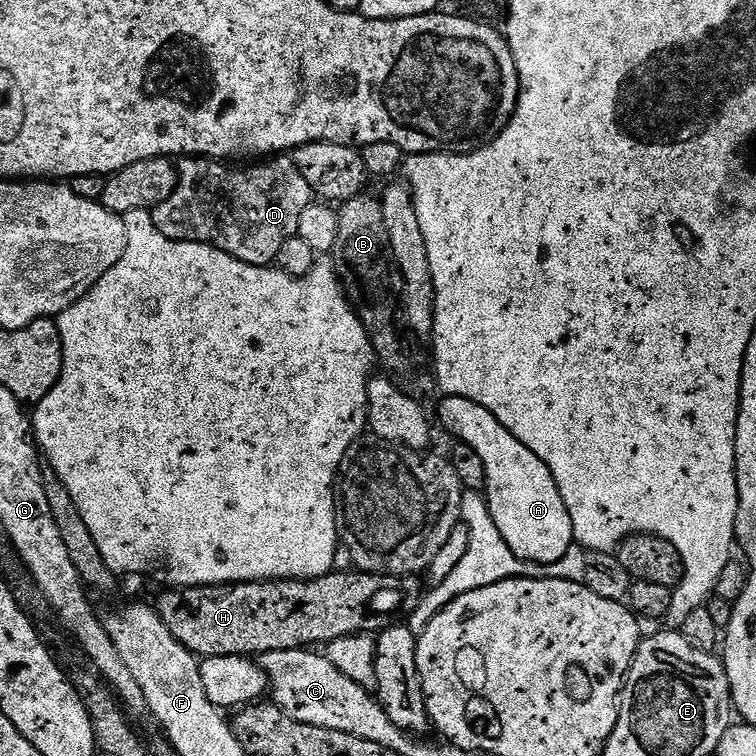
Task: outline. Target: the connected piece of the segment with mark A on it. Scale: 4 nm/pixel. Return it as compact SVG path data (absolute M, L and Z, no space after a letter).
M444 396L439 401L440 424L459 443L470 446L478 458L482 458L482 466L486 466L486 499L490 518L498 526L507 546L518 559L530 563L546 564L558 562L566 550L574 545L572 527L570 526L570 510L566 510L566 502L562 502L562 494L558 494L558 486L554 482L554 474L534 454L534 450L526 450L486 406L478 406L478 402L470 402L470 398Z

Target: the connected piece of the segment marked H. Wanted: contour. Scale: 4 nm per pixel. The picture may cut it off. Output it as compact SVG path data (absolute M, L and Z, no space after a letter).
M333 570L313 580L258 580L251 584L203 584L201 588L172 586L164 590L168 592L161 594L160 601L155 601L154 607L159 612L162 622L166 622L170 634L174 634L174 638L178 642L182 642L182 646L189 648L193 656L197 658L206 656L246 656L252 658L257 654L273 652L274 650L290 650L291 648L303 648L305 646L324 646L330 640L337 640L343 636L357 636L359 632L369 634L385 632L387 628L395 628L401 621L409 617L418 606L422 597L422 589L420 590L419 579L416 576L375 576L369 572L361 572L359 570L351 570L352 572L340 571Z

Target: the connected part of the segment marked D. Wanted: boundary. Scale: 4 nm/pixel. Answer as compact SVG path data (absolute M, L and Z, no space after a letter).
M280 154L275 158L265 159L257 168L240 168L244 166L229 166L227 163L218 160L209 160L207 158L184 158L176 164L176 189L170 198L166 198L166 202L162 202L157 208L151 209L152 221L154 226L162 234L166 234L166 238L171 240L181 240L182 242L194 242L195 244L210 244L212 247L222 250L226 254L230 254L234 258L238 258L247 264L259 264L268 266L275 261L278 250L287 239L295 237L299 230L299 219L302 212L310 207L314 202L312 195L312 187L310 182L306 182L306 178L302 178L302 170L298 170L298 166L292 161L291 155Z

